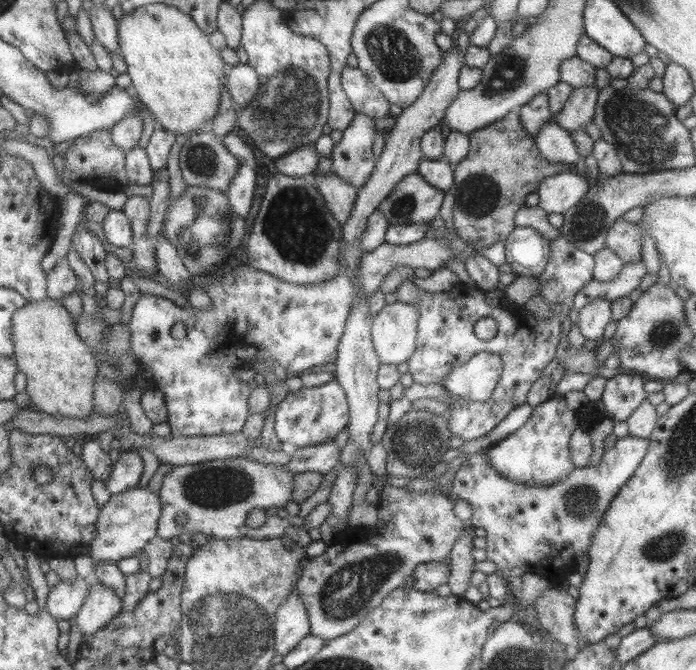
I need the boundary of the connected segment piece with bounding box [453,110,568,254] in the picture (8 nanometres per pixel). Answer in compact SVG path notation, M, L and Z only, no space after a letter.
M517 110L471 133L470 138L469 155L455 166L453 222L458 237L481 254L492 244L505 241L514 230L514 216L526 204L526 196L547 177L566 172L568 166L550 163L541 156L530 134L523 129Z

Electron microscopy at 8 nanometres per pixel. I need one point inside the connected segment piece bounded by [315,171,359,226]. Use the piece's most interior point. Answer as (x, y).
(341, 196)

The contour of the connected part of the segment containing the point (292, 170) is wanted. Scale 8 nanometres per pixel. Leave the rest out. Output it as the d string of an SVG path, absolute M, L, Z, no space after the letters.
M309 144L309 146L301 148L301 150L295 150L295 152L277 159L274 171L287 174L287 176L306 178L309 174L317 172L319 164L319 154L317 154L315 146Z

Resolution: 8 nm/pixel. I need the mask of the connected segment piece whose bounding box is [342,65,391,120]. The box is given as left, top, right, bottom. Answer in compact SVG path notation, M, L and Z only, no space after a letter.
M347 65L342 74L342 83L358 113L367 114L375 120L385 118L391 113L391 102L359 67Z

